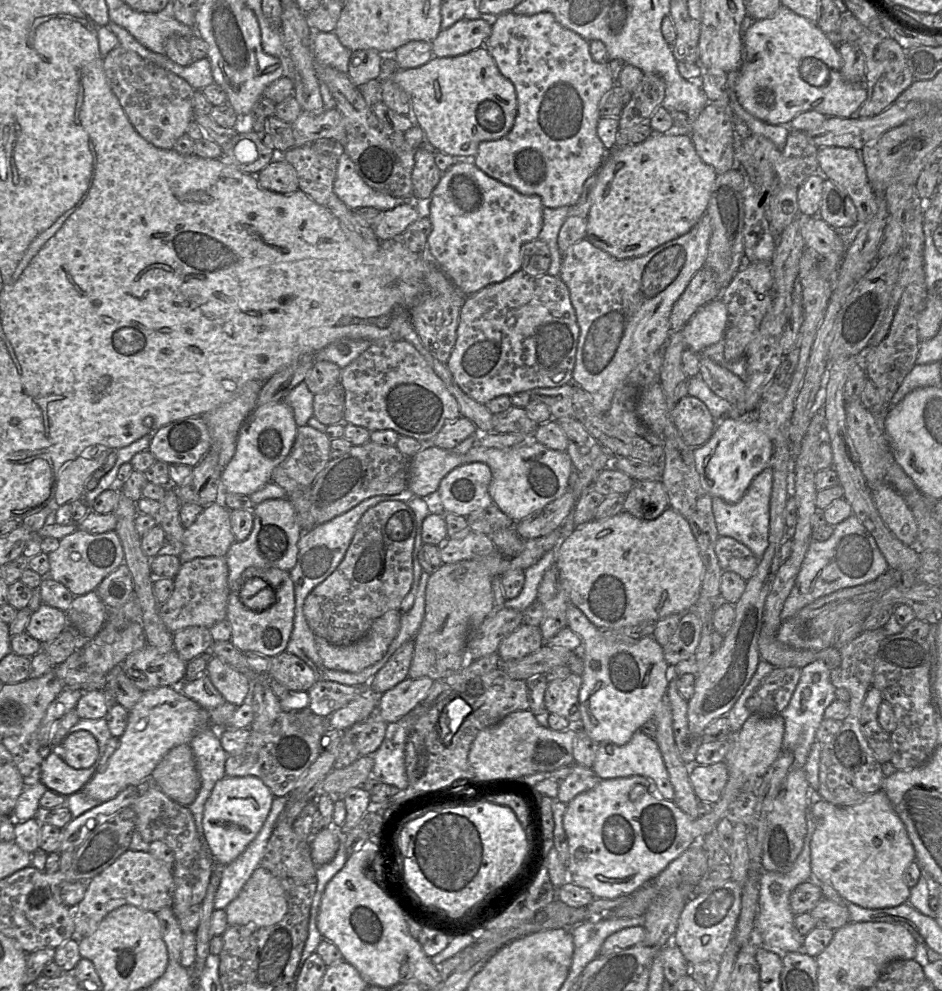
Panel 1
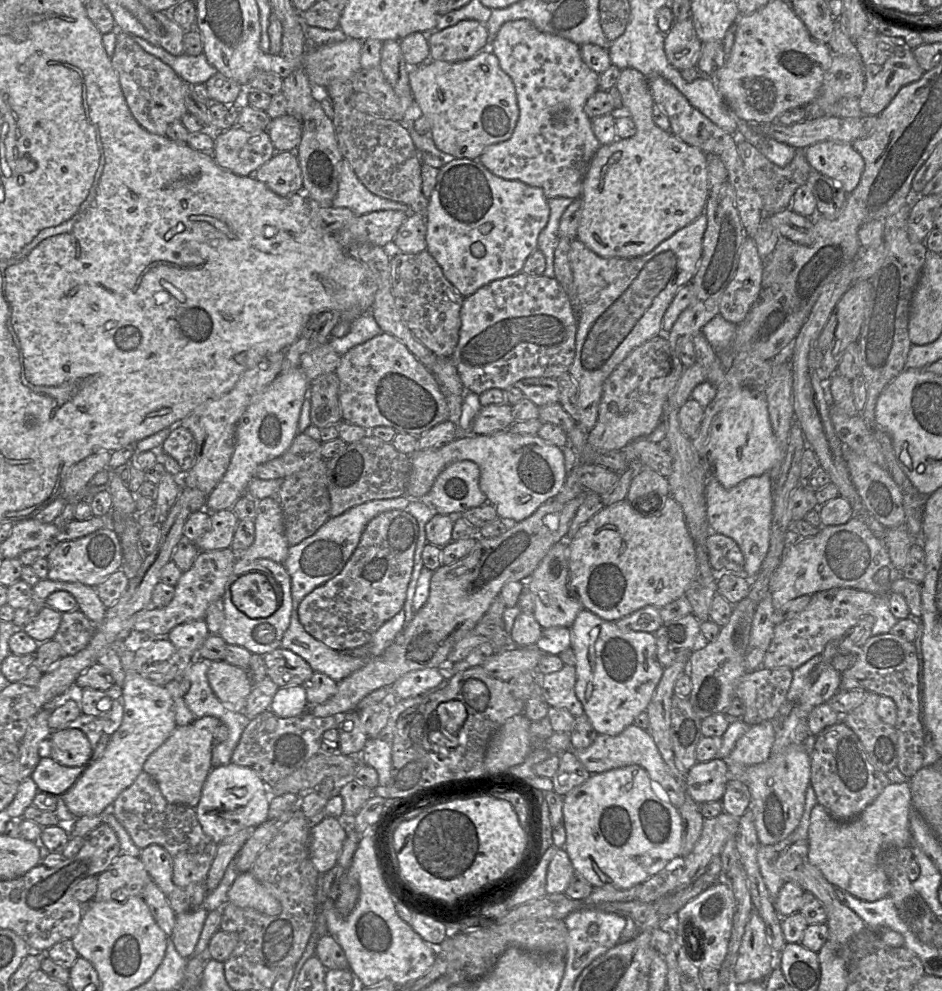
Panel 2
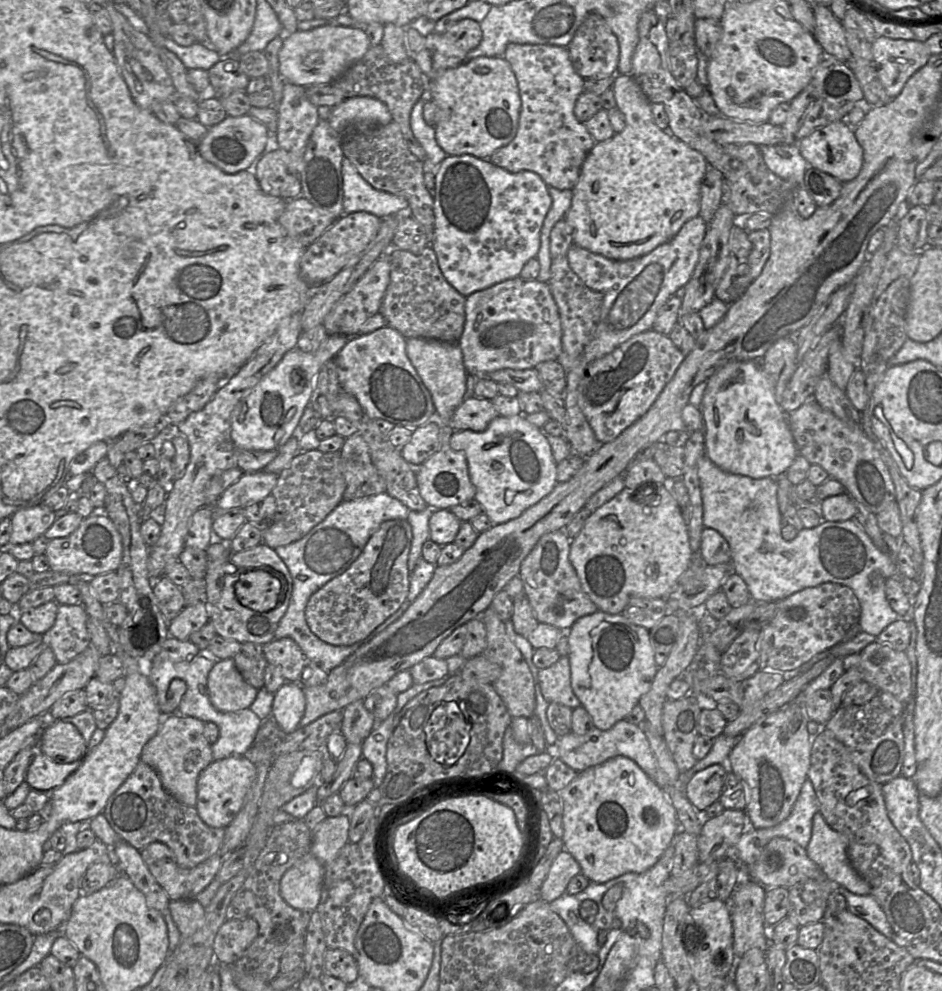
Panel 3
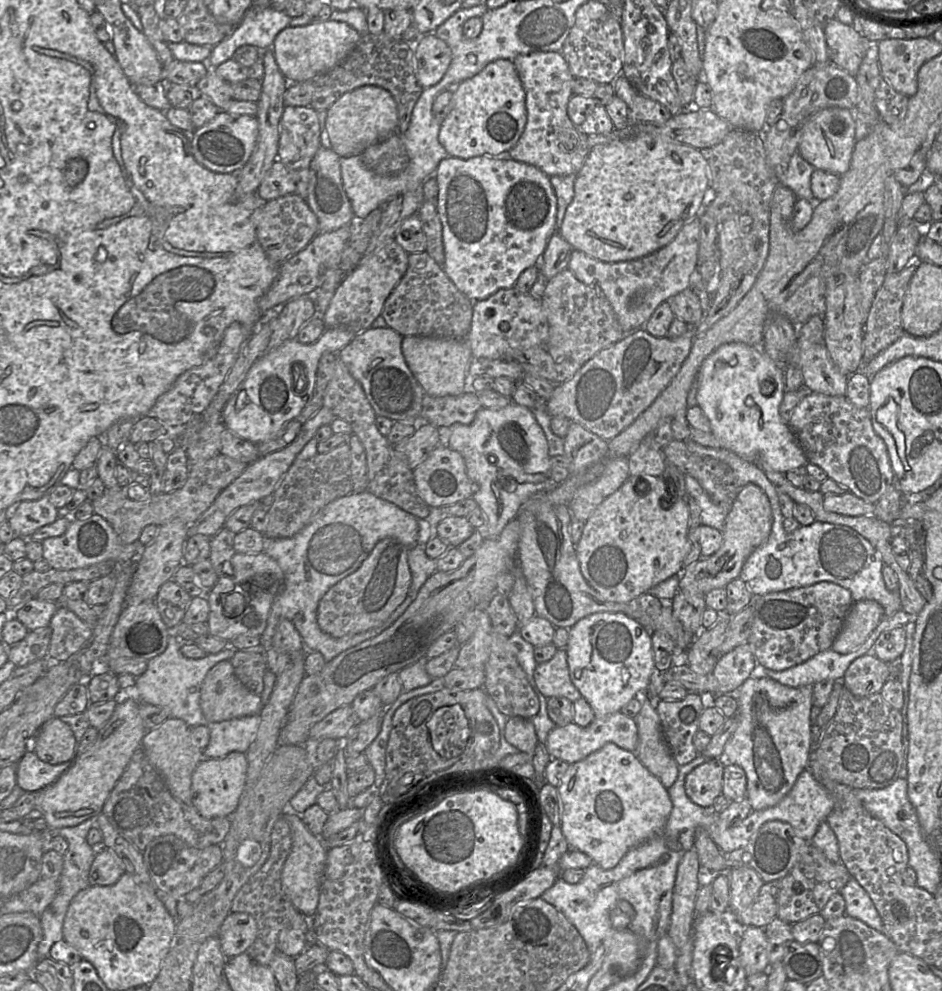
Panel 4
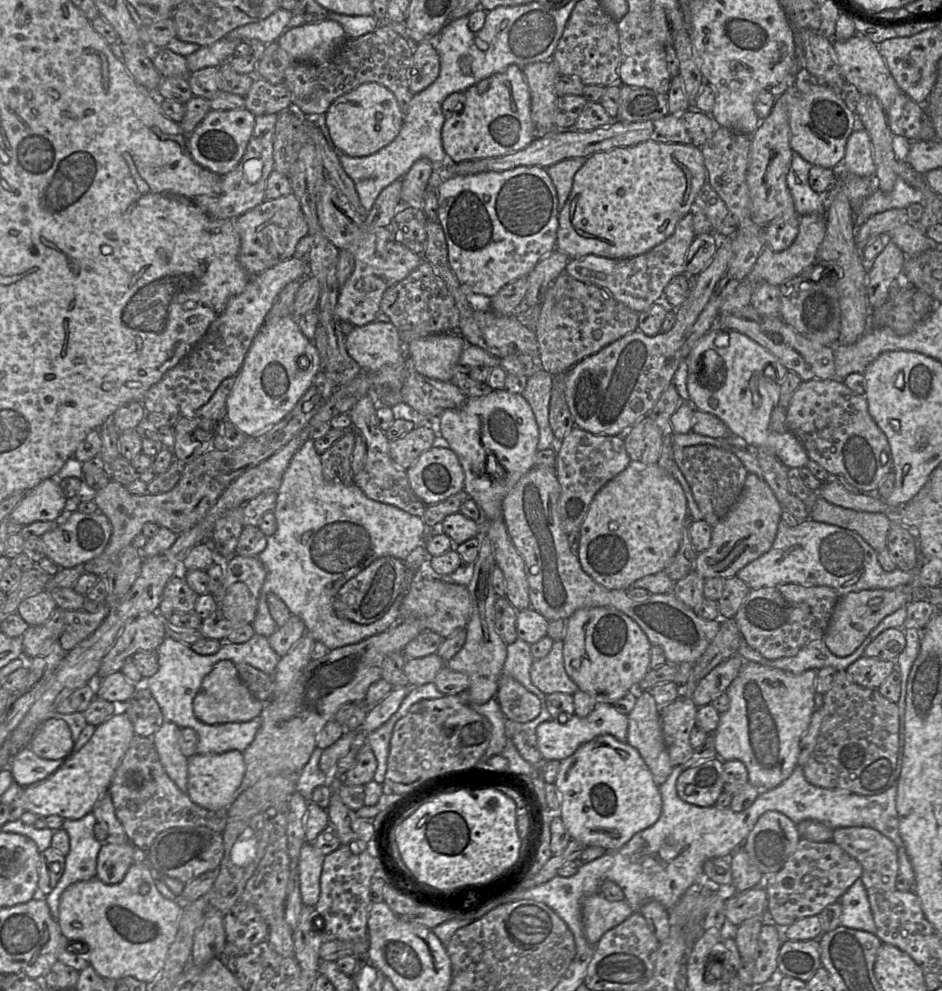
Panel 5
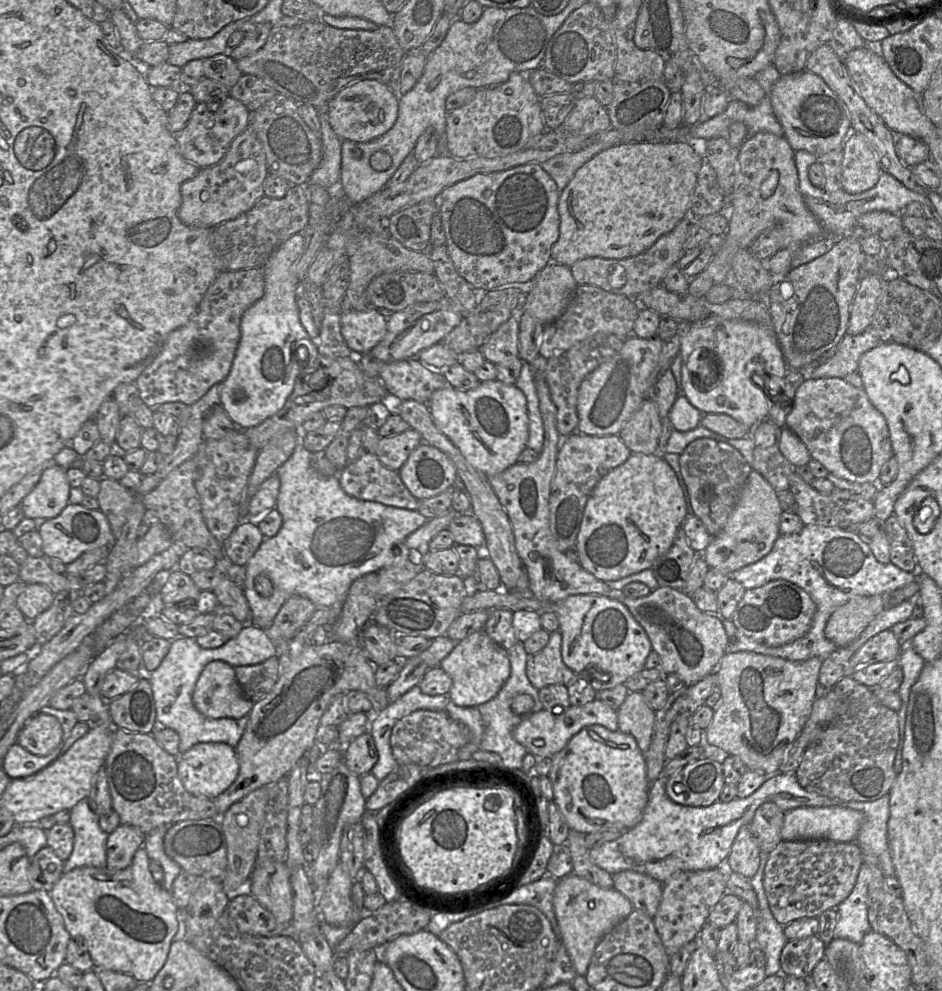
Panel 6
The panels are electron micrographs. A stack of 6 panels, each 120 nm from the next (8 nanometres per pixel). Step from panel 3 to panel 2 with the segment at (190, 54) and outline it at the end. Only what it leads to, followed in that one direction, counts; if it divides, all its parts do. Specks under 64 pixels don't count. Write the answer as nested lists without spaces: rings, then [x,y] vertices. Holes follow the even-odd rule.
[[[131,35],[133,40],[147,53],[157,57],[170,66],[184,82],[191,85],[205,84],[218,71],[208,63],[204,53],[198,56],[182,54],[174,56],[160,46],[155,46],[145,39]]]

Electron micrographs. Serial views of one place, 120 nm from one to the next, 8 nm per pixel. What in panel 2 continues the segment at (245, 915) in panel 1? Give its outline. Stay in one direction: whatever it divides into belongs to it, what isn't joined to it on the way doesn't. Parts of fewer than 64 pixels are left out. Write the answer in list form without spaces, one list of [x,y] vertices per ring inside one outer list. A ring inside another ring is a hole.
[[[247,871],[240,873],[232,884],[227,894],[227,902],[238,907],[253,908],[263,914],[276,916],[282,910],[281,903],[276,899],[251,873]]]

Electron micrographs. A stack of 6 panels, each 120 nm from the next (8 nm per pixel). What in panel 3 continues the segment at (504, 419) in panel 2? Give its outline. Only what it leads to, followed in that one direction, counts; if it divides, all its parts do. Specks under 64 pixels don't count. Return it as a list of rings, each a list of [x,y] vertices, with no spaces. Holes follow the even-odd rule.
[[[474,396],[463,400],[454,411],[448,425],[454,431],[482,432],[498,416],[500,415],[490,400]]]

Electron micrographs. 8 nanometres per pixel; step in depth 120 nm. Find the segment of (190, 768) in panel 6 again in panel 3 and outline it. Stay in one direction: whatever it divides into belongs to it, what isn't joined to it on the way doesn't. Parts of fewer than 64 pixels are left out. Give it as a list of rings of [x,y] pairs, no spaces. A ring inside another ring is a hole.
[[[233,755],[211,762],[201,771],[197,781],[196,809],[199,817],[210,827],[226,828],[241,809],[256,777],[257,768],[246,755]]]

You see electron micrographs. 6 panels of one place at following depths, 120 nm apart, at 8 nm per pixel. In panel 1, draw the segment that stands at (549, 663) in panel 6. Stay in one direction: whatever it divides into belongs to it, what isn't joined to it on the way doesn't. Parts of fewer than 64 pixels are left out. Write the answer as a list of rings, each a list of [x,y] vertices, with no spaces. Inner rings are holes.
[[[570,673],[564,679],[548,682],[544,696],[546,710],[566,718],[576,728],[579,728],[581,720],[579,706],[581,683],[581,676]]]

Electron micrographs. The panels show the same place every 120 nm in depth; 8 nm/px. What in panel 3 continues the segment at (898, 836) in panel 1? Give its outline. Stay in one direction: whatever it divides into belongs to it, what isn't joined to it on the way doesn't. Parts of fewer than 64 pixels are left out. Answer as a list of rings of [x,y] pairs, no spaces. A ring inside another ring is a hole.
[[[821,813],[812,822],[812,837],[806,848],[808,857],[839,886],[857,895],[870,895],[870,885],[851,865],[847,837],[833,830]]]

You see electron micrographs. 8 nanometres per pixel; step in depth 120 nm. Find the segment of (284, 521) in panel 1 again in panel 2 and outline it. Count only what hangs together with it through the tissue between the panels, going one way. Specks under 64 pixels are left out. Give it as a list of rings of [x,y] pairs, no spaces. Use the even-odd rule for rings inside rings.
[[[267,497],[256,501],[254,521],[255,537],[253,543],[244,550],[236,550],[237,558],[255,560],[270,559],[283,564],[288,556],[287,542],[282,510],[277,497]]]

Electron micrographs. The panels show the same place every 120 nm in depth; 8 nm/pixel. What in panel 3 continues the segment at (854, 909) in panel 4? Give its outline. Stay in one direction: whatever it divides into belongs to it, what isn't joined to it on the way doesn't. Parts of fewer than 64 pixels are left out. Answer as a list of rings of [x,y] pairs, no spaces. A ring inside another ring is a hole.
[[[839,887],[838,891],[842,893],[848,903],[848,910],[871,924],[877,931],[893,939],[894,931],[886,917],[881,906],[876,899],[870,895],[857,895],[844,887]]]

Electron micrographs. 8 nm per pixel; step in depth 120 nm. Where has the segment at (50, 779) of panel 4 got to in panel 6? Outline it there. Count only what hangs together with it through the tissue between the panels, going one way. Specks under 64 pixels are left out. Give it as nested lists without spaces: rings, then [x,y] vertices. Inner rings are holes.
[[[15,743],[8,749],[2,768],[10,779],[25,778],[43,769],[60,755],[60,748],[55,749],[49,755],[38,756]]]

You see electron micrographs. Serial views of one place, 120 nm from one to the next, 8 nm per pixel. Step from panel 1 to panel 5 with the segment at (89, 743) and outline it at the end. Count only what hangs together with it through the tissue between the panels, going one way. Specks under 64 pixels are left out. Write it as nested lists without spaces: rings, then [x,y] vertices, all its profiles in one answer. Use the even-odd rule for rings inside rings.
[[[49,718],[36,730],[29,748],[39,758],[59,760],[69,758],[74,742],[68,724],[61,719]]]

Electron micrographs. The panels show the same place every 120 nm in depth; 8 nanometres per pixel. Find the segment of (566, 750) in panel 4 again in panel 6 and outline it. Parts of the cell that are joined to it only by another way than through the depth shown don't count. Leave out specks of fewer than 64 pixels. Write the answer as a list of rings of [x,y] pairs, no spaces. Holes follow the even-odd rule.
[[[595,699],[584,706],[570,705],[567,710],[562,711],[561,714],[555,715],[553,712],[543,709],[533,714],[513,730],[514,739],[523,745],[529,754],[535,757],[552,758],[567,745],[573,736],[587,726],[601,725],[610,731],[618,731],[619,729],[617,711],[599,699]]]

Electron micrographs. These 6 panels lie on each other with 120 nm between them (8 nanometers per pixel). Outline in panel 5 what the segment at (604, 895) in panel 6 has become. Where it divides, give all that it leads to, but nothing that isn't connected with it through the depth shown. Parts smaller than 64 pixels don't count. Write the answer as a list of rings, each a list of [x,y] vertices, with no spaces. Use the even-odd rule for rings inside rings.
[[[594,894],[582,901],[582,920],[586,939],[596,946],[610,929],[624,922],[634,913],[626,900],[609,901],[602,894]]]

